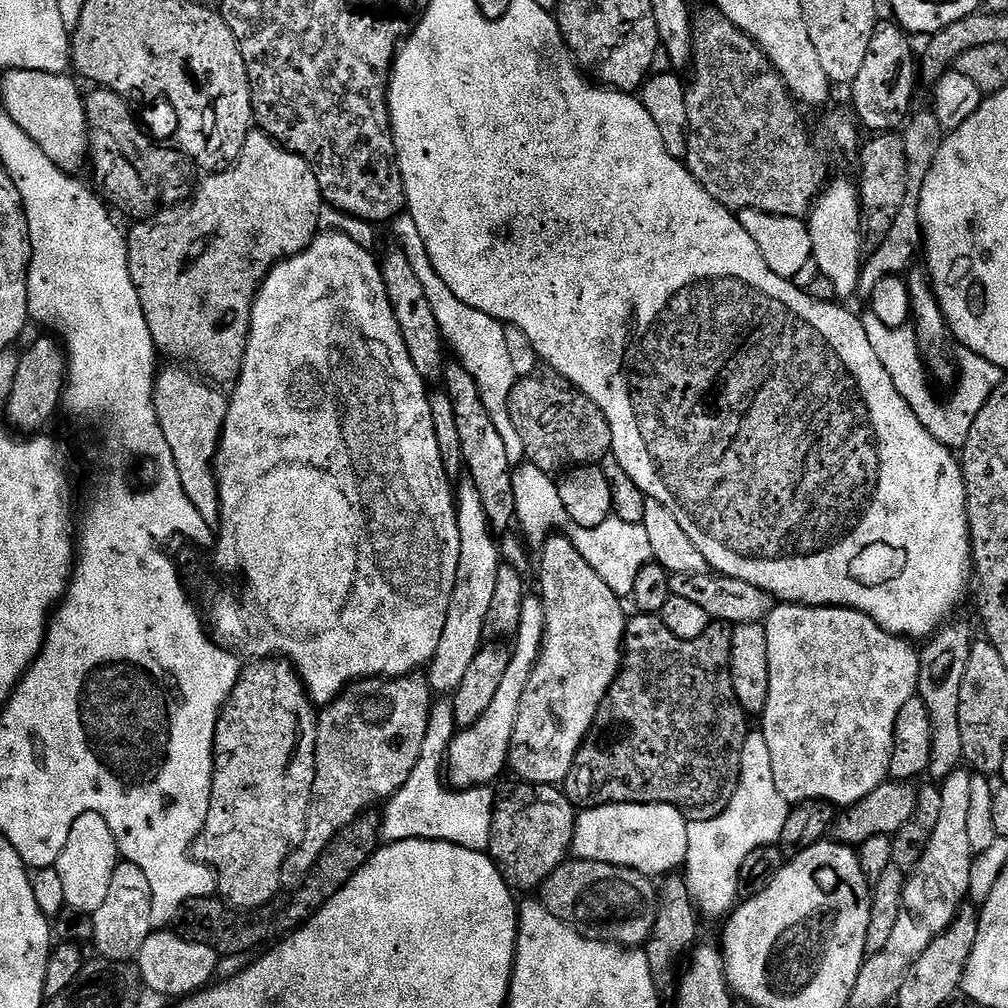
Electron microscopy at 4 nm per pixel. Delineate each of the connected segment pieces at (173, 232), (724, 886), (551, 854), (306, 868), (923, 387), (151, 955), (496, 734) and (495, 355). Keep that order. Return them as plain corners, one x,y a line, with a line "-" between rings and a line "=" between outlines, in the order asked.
259,130
248,133
242,154
231,168
203,178
200,185
195,185
192,205
184,216
165,224
136,222
132,229
127,229
128,265
157,353
161,357
172,356
168,358
176,362
191,362
217,386
232,386
242,370
252,307
260,283
281,260
288,260
311,246
320,228
322,197
318,178
308,163
=
749,731
742,746
738,790
730,806
726,806
718,818
697,820
688,826
688,853
682,872
688,881
692,900
705,917
724,918
737,907
742,896
740,871
743,862
759,848
775,845
779,841
789,809
788,801
778,794
778,786
774,782
774,765
770,762
770,746
766,746
763,731
=
517,783
517,788
509,790
496,801
493,811
492,841
489,843
487,855
492,857
496,869
504,875
513,889
528,892
538,890
556,870
569,859
572,852
572,839
576,829
578,809
568,798
567,791
554,784
=
423,675
369,678
349,684
336,701
319,713
312,805
304,841
290,853
280,871
280,883
285,889
301,888
333,838
361,819
367,808
390,801
410,778
426,739
433,703
432,687
=
870,310
863,313
864,329
866,338
870,338
870,346
874,346
874,354
878,354
878,362
886,366
886,374
890,374
890,382
894,382
894,390
902,394
906,406
914,410
918,422
926,426
926,430
935,440
941,440
947,448
953,450
963,449
968,441
970,426
974,426
974,418
978,418
978,410
986,406
990,394
998,390
998,386
1006,378
1005,369
1000,368
994,362
986,362
982,354
974,354
968,348
960,348
960,360
958,356
958,379
955,381
956,393
952,400
943,404
932,393
934,387
930,379
930,373
924,363
924,355
920,353
920,343
916,341
916,333
911,327
891,328
878,318
=
153,930
146,942
142,942
138,967
143,987
169,998
191,996
192,993
209,987
214,980
212,975
216,972
218,954
209,944
200,944
197,940
183,935
175,936
168,931
172,930
=
525,595
522,602
522,622
518,622
518,630
514,637
516,645
511,645
510,666
506,668
506,675
502,678
502,686
498,686
498,695
494,697
494,702
490,702
486,714
482,714
482,718
474,726
457,731
449,746
446,776
453,789
492,786
495,785
495,780
503,772
506,772
510,738
514,734
514,726
518,722
518,706
522,702
526,682
540,657
540,643
543,640
544,602
539,595
=
407,214
397,216
391,221
391,228
397,242
400,243
397,244
399,251
406,254
410,267
414,269
414,274
418,274
422,287
426,290
426,299
434,309
434,318
438,318
438,326
440,333
444,335
445,345
451,351
452,348
456,351
455,359
463,368
470,370
470,378
478,382
478,394
482,394
482,402
486,402
486,410
490,410
490,419
494,421
498,434
502,434
502,442
506,442
506,454
512,465
519,465
525,459
524,443
522,437
518,435
518,430
514,430
514,422
510,418
510,394
518,377
514,374
513,364
510,363
510,349
506,347
504,333
505,325
490,318
490,314
482,314
482,310
474,310
474,306
466,306
466,302
462,302
462,298
457,298
454,290
450,290
450,286
446,286
446,282
438,278
438,270
434,270
430,254
426,254
426,242
412,216

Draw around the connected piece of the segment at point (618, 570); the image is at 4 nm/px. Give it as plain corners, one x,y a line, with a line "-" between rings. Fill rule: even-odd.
609,518
602,528
571,529
572,545
594,566
598,578
614,590
614,594
621,598
631,597
634,590
634,581
638,579
638,572
642,566
653,563
650,550
650,537
646,534
643,524
631,524
615,518

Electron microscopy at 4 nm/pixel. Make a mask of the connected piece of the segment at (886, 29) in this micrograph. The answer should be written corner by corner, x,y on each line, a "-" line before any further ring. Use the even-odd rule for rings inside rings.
881,19
877,23
870,38
870,50
866,50
866,62
862,62
858,78
850,85
852,104
856,107
855,119
861,125
864,123
872,134
895,133
909,119
908,107
912,104
918,81
918,56
912,53
909,33
888,20

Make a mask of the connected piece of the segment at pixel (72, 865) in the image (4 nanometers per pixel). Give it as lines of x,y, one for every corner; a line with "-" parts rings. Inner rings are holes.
93,812
82,814
82,818
78,818
74,826
70,826
70,838
66,838
66,846
62,846
62,854
54,865
58,878
62,878
68,907
75,912
96,912
98,906
106,902
106,894
110,891
110,878
114,878
114,870
121,860
114,834
110,834
110,826
106,826
106,818

